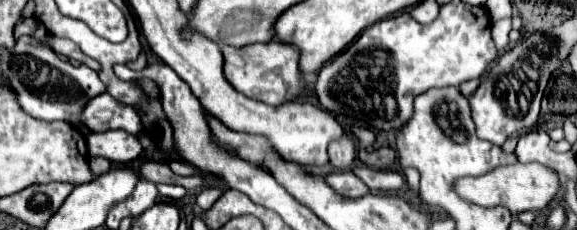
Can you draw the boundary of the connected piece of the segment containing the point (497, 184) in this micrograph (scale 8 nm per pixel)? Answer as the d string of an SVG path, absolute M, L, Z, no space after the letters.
M517 162L513 166L499 166L479 178L461 178L455 184L455 190L467 202L475 202L481 206L507 206L511 214L519 214L525 210L547 208L553 202L553 198L559 194L561 180L559 174L549 166L543 166L539 162L529 162L529 164Z

